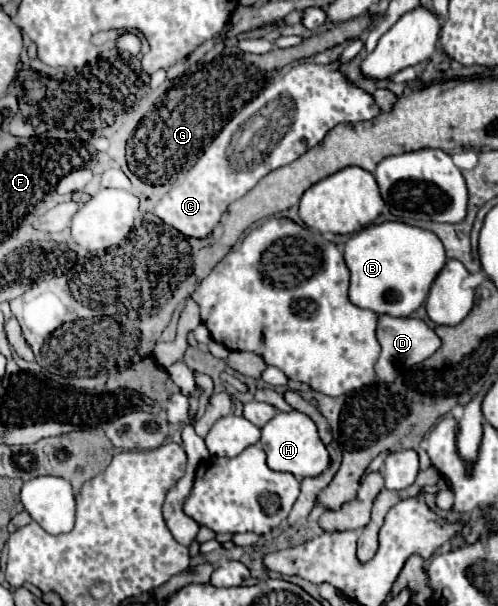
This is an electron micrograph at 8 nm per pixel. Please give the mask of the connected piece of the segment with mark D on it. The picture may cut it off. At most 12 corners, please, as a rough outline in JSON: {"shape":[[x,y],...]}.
{"shape":[[379,316],[375,372],[393,382],[441,338],[419,318]]}

